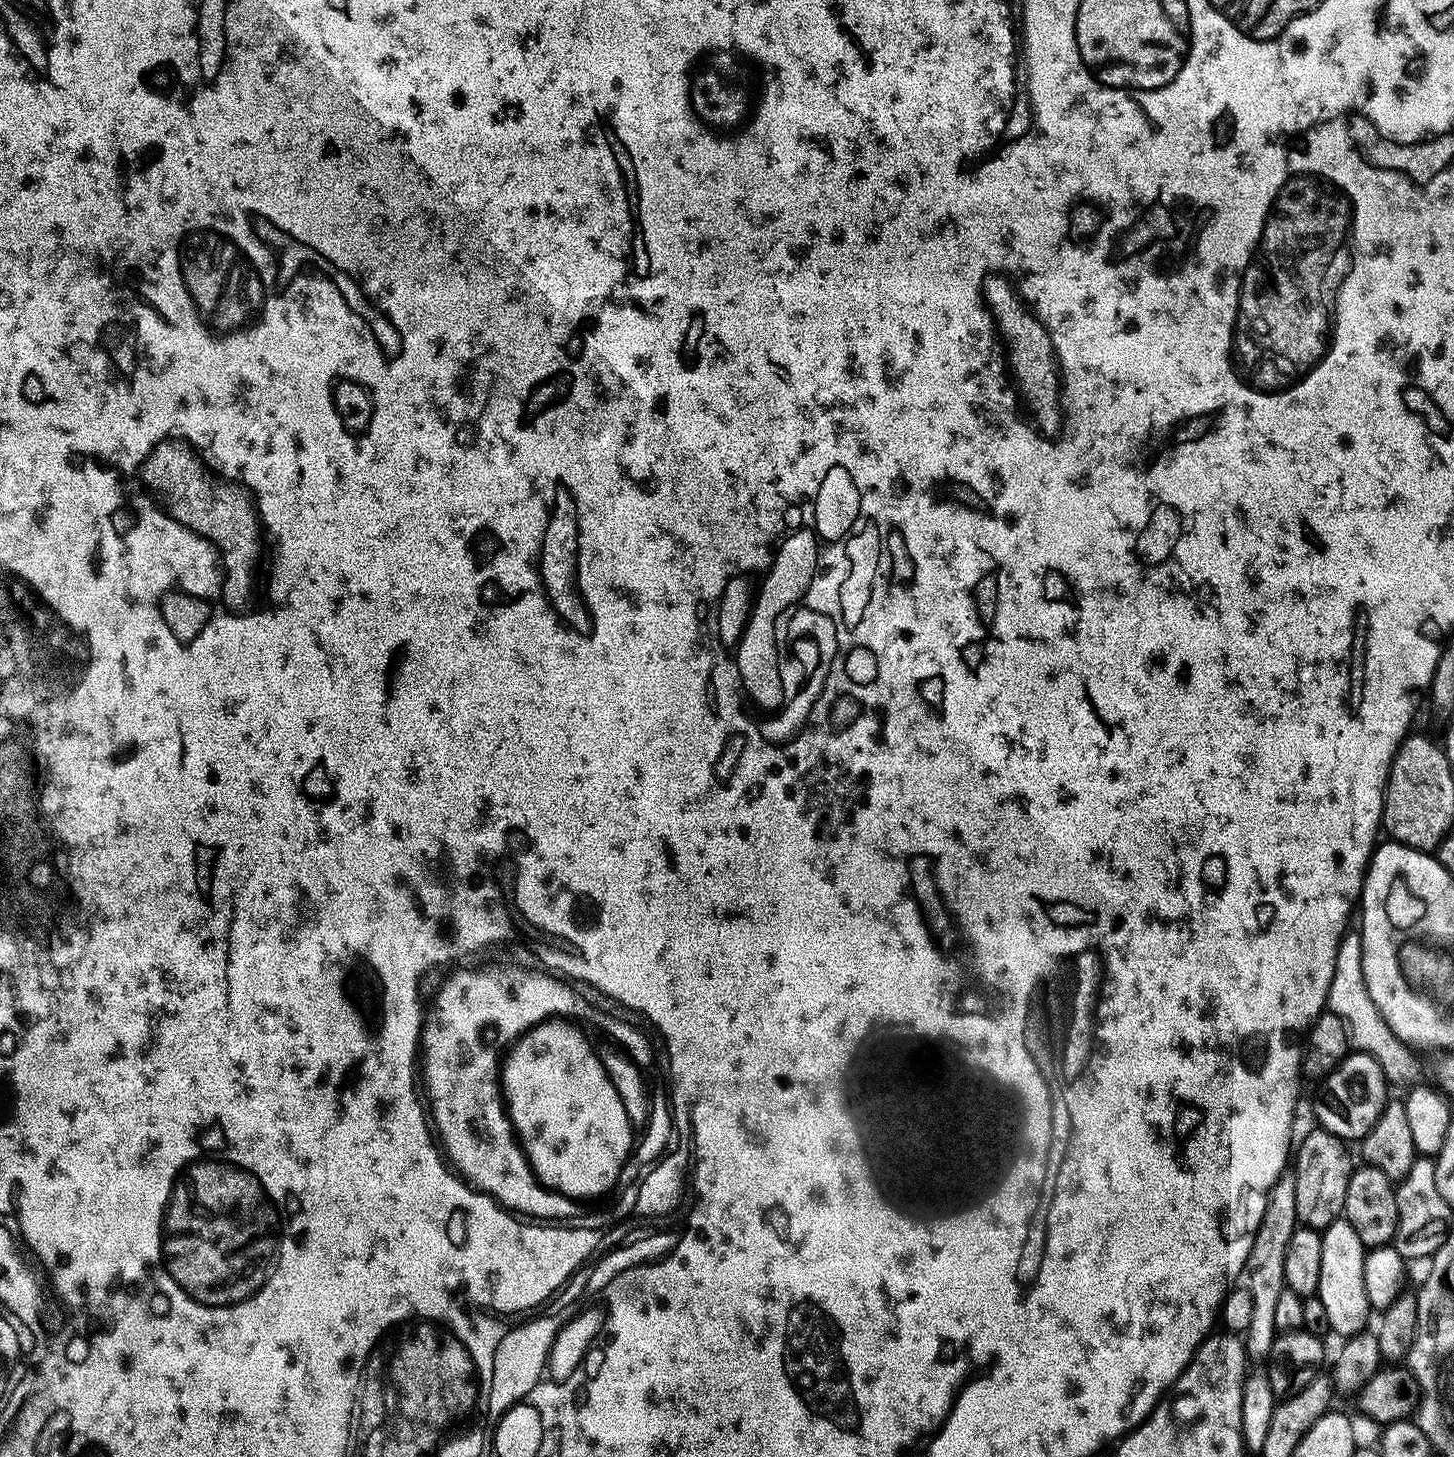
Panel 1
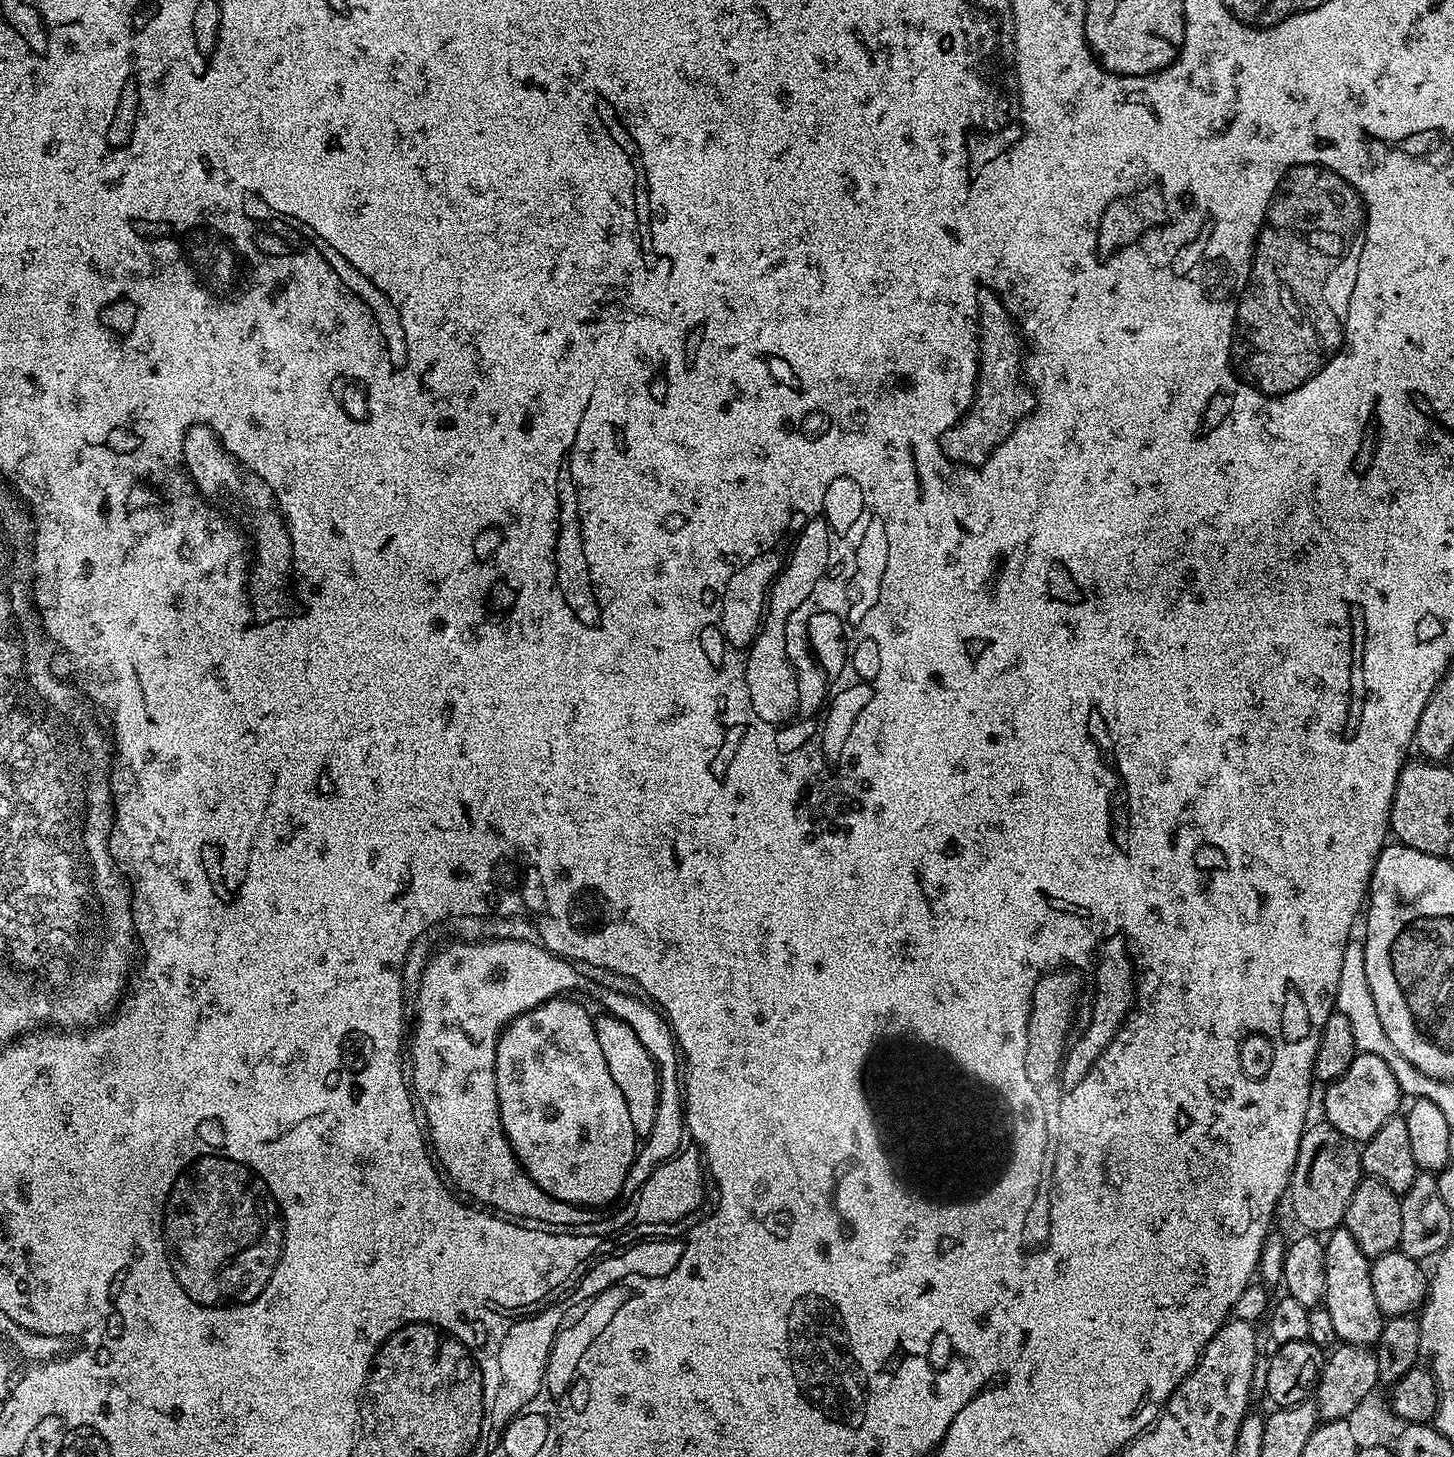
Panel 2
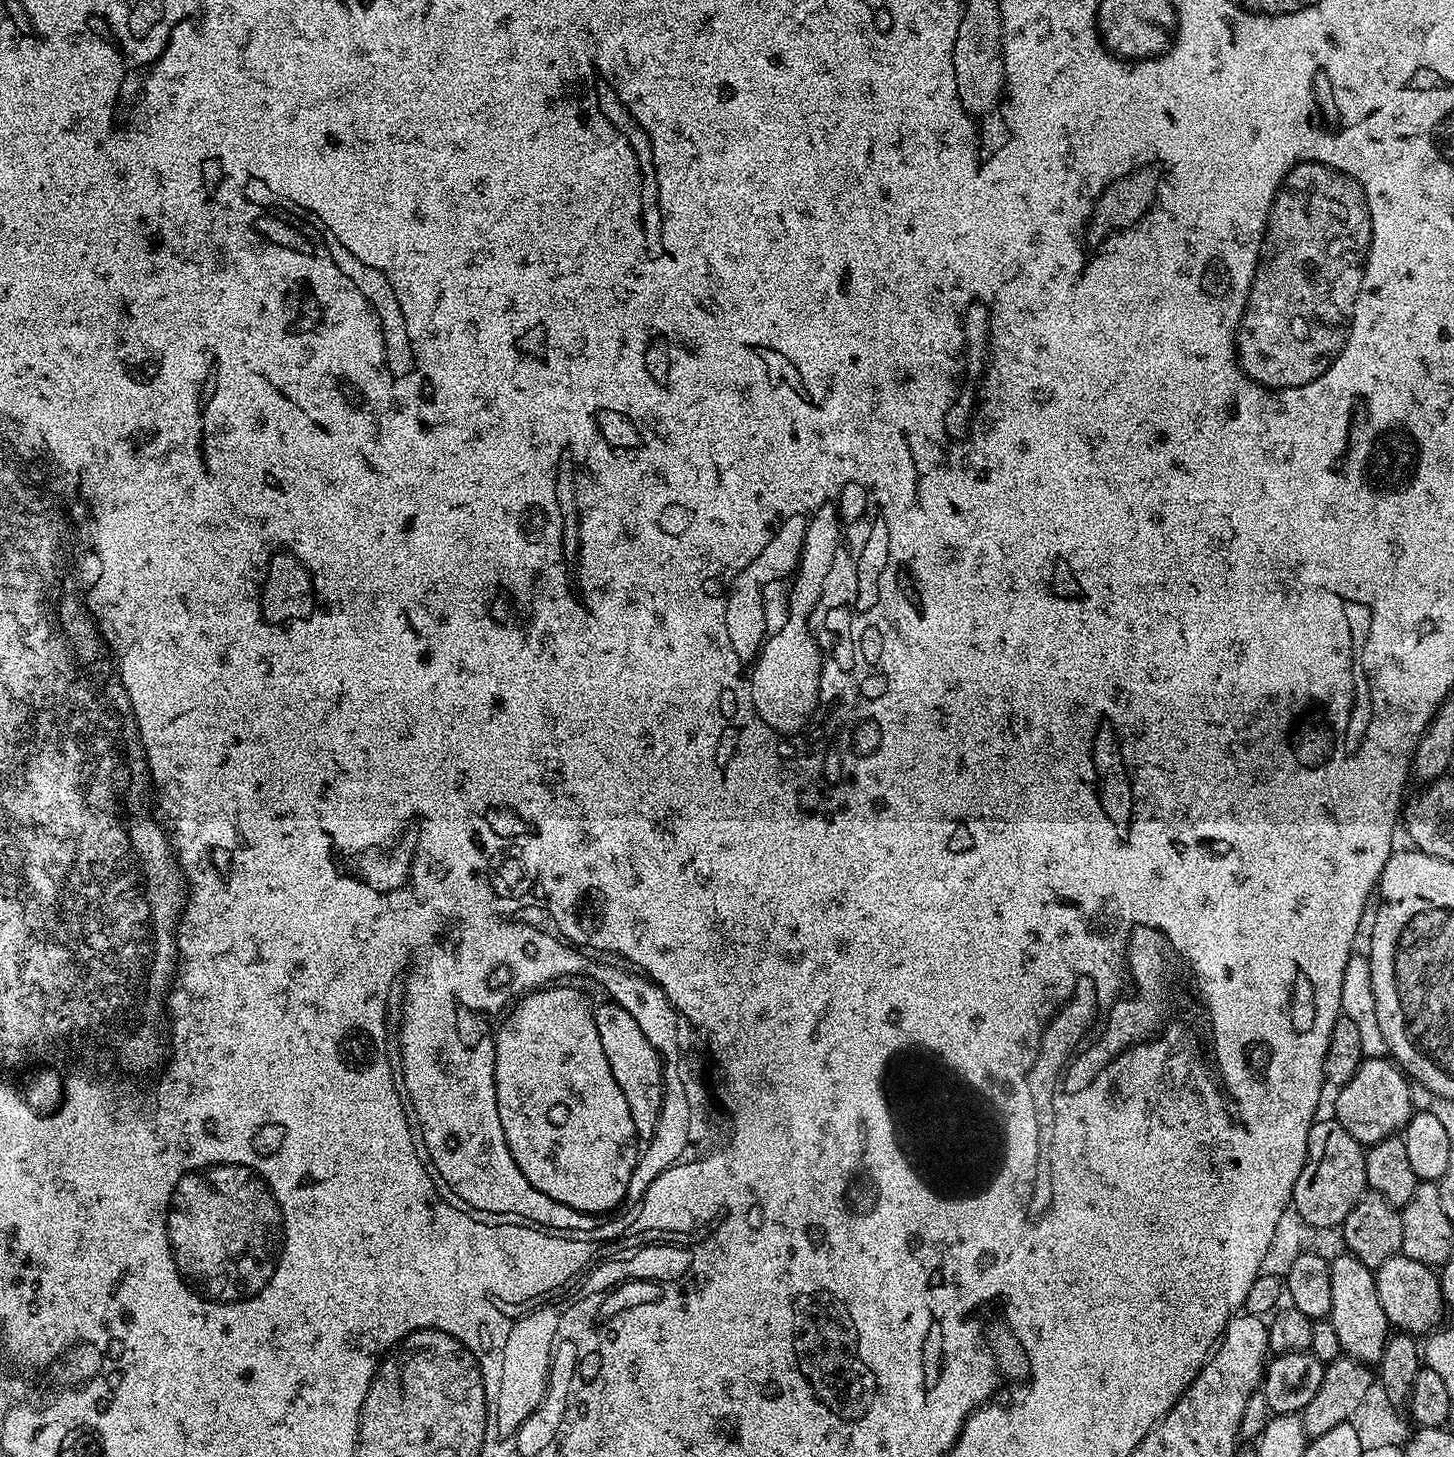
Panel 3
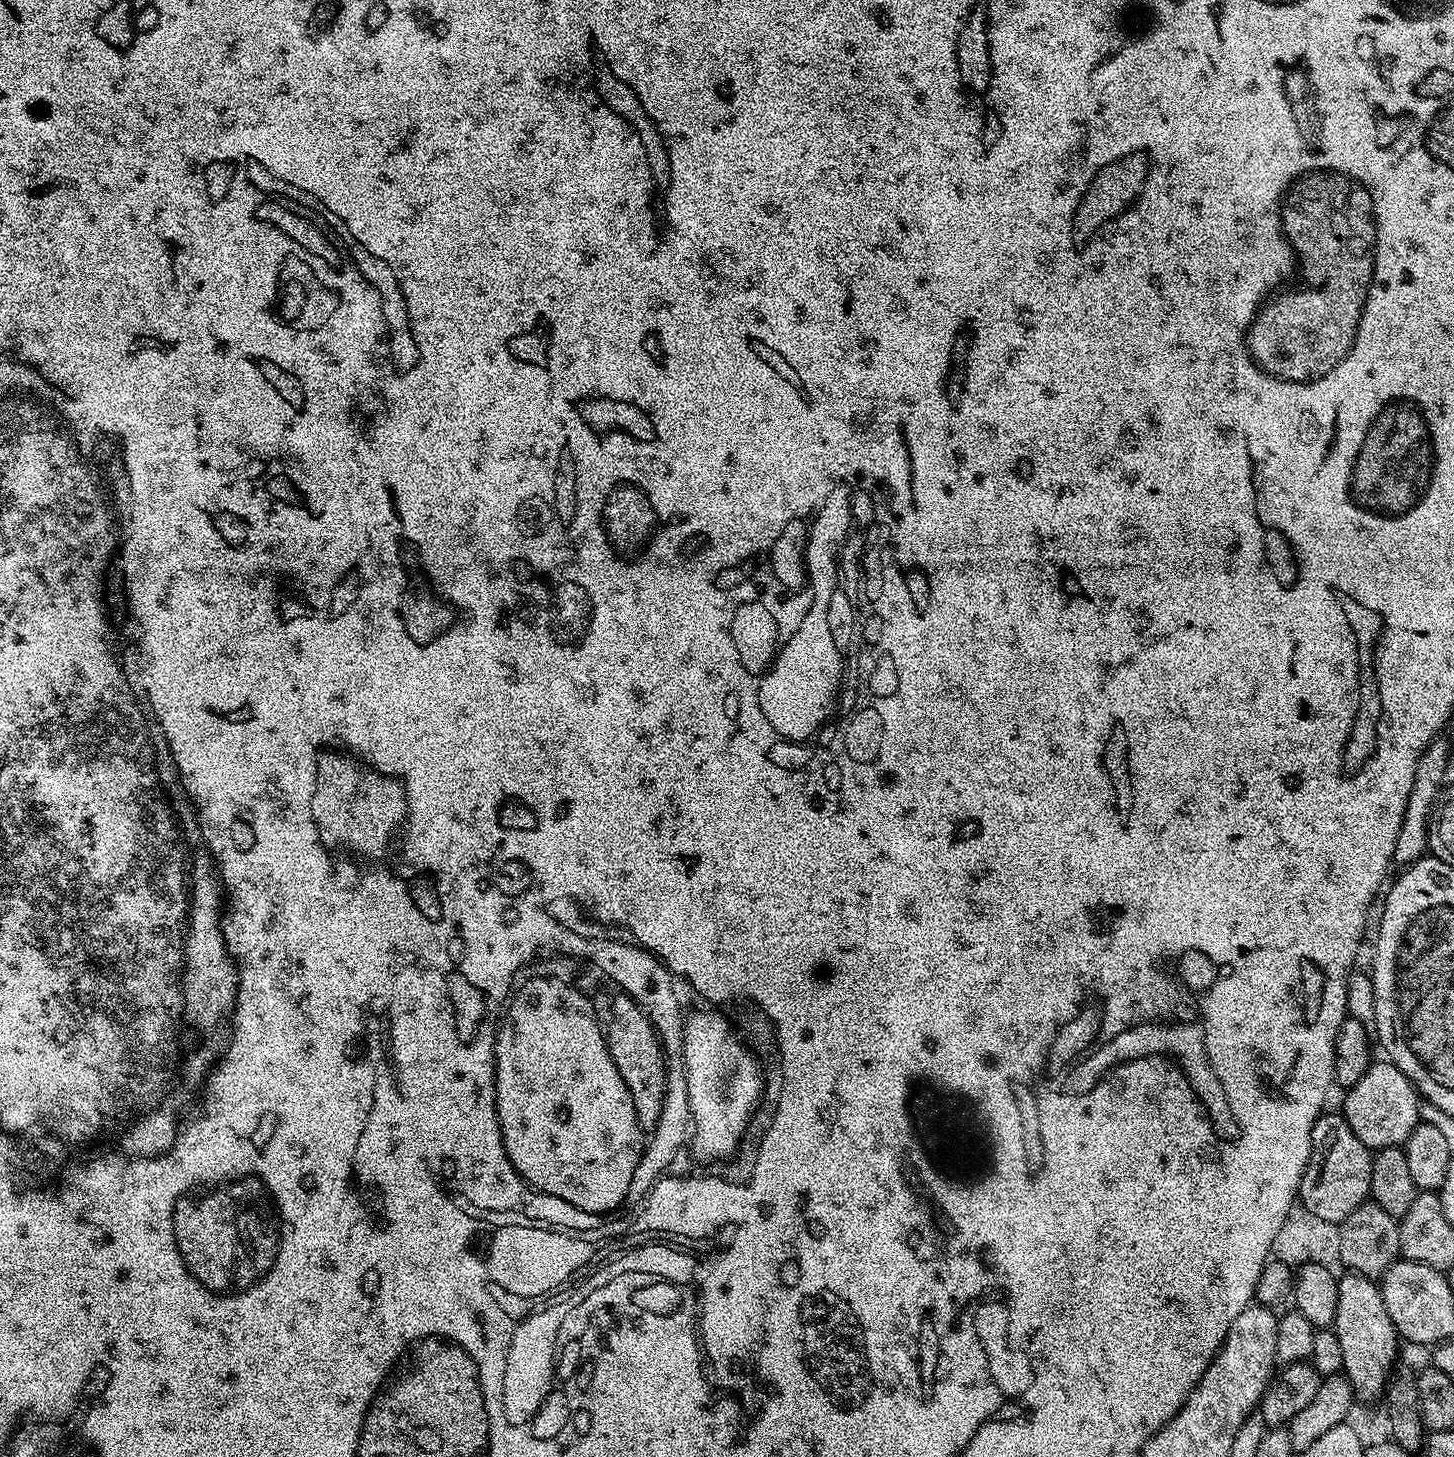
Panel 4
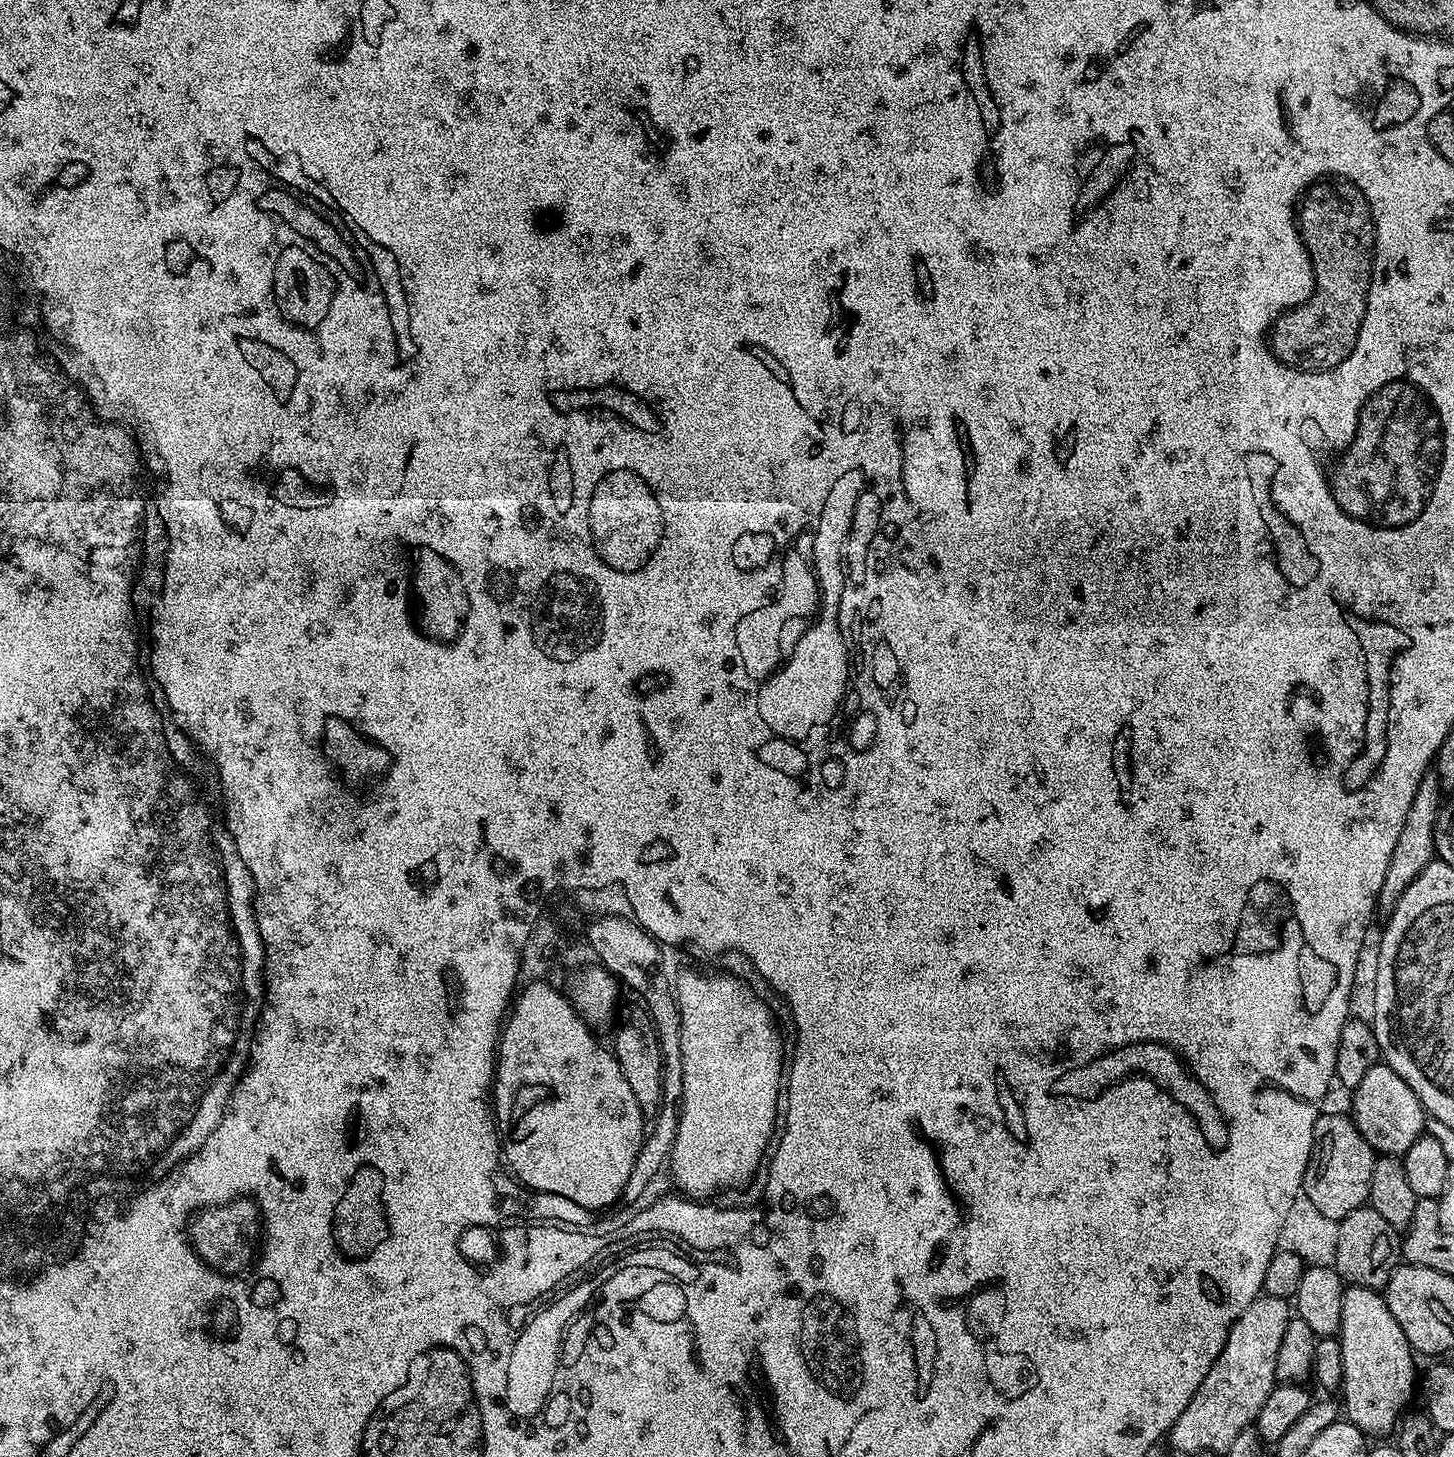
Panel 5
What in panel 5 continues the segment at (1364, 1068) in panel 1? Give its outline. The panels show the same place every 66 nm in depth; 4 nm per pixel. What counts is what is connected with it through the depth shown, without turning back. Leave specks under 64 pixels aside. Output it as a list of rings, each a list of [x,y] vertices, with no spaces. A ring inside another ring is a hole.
[[[1381,1062],[1370,1066],[1370,1071],[1362,1077],[1362,1082],[1358,1082],[1358,1086],[1351,1089],[1350,1096],[1352,1120],[1373,1152],[1403,1157],[1404,1152],[1414,1146],[1417,1138],[1425,1135],[1426,1113],[1422,1102],[1414,1094],[1414,1090],[1410,1090],[1410,1086],[1406,1086],[1406,1082],[1398,1078],[1390,1065]]]

